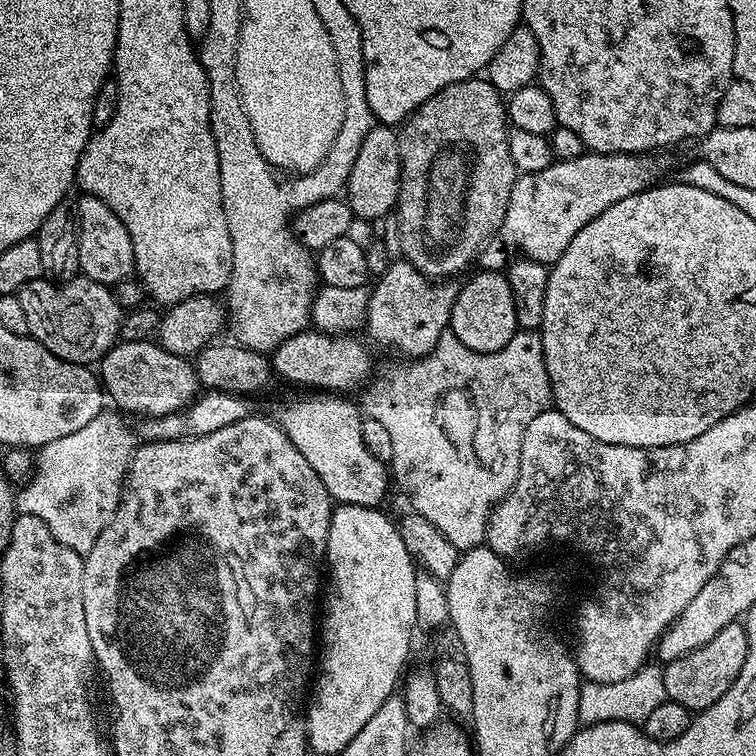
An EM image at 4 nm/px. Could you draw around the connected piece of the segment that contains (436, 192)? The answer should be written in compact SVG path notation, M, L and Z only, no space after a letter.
M473 78L463 80L457 84L451 84L442 89L438 94L434 94L422 106L418 106L412 111L412 115L399 125L398 133L401 148L401 178L400 193L394 209L396 216L396 232L400 235L400 248L403 259L410 261L419 272L424 273L429 278L456 278L459 272L467 273L471 264L477 263L480 251L489 240L499 233L502 218L506 218L506 206L510 202L510 190L514 190L514 182L517 178L516 167L510 158L508 149L508 134L510 131L510 121L506 115L506 104L502 99L502 94L487 78Z

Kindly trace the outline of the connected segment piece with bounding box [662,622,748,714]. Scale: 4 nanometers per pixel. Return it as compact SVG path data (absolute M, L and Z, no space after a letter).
M737 622L718 630L710 642L704 646L698 646L693 652L686 653L663 665L664 685L669 700L686 706L689 712L695 714L714 706L730 686L734 686L734 678L742 670L742 662L746 662L746 634L743 623Z

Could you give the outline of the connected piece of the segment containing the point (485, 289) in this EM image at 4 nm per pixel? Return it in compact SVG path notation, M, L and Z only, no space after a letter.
M480 270L477 273L477 276L469 275L469 280L460 284L460 293L456 295L452 307L450 331L456 335L458 342L462 342L462 346L470 346L470 350L497 352L518 331L514 314L514 294L510 294L508 277L503 271Z

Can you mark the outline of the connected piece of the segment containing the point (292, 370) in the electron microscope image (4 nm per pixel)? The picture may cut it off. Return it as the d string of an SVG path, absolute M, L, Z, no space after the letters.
M315 330L299 332L282 342L271 353L270 367L277 377L281 376L288 384L297 384L300 390L351 393L351 388L359 389L374 372L367 350L352 339L356 338L348 334L329 335Z

